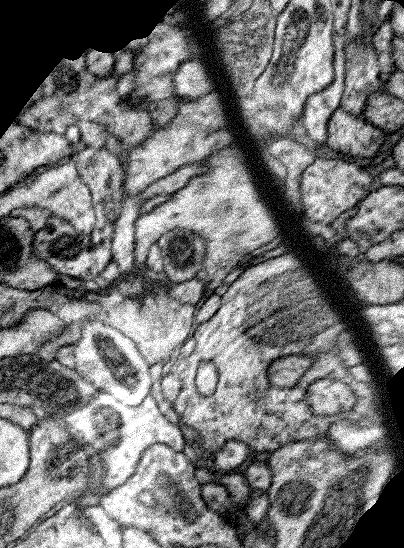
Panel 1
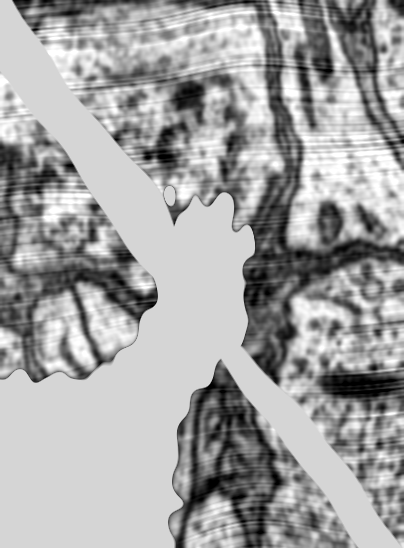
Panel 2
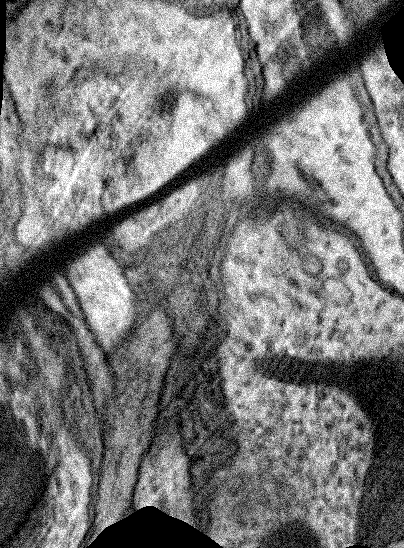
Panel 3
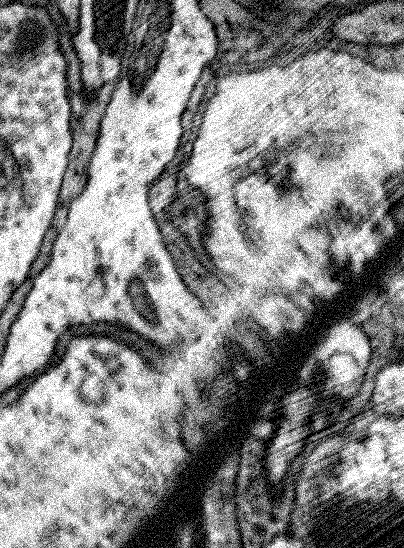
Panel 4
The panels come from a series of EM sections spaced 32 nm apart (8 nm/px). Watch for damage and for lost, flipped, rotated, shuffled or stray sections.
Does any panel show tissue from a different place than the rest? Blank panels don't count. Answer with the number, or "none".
1

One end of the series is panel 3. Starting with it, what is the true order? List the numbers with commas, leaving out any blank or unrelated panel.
3, 2, 4

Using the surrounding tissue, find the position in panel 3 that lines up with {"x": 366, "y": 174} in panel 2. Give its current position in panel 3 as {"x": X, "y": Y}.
{"x": 316, "y": 131}

